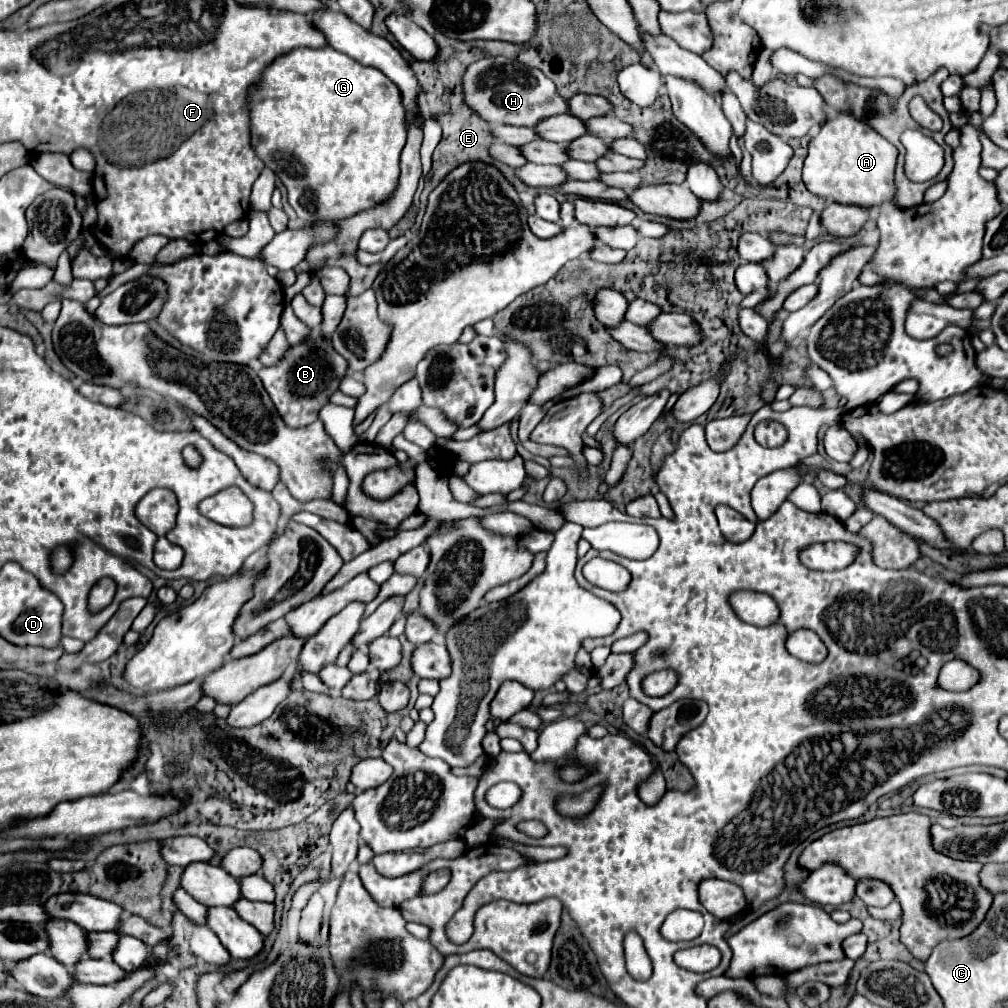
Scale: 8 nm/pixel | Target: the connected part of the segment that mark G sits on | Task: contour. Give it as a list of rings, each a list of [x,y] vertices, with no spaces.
[[[297,48],[297,50],[277,58],[265,70],[261,84],[257,84],[249,90],[249,100],[253,104],[251,106],[251,142],[253,142],[253,148],[255,148],[257,156],[265,162],[265,166],[275,170],[277,176],[281,178],[281,182],[285,184],[289,204],[297,212],[297,218],[303,224],[313,224],[317,220],[329,222],[329,220],[349,218],[357,212],[363,212],[363,210],[369,210],[377,204],[387,202],[391,198],[391,194],[395,192],[395,188],[399,184],[399,154],[405,146],[405,136],[407,136],[407,110],[403,106],[399,88],[383,72],[377,72],[375,68],[363,66],[357,60],[337,52],[333,48]]]

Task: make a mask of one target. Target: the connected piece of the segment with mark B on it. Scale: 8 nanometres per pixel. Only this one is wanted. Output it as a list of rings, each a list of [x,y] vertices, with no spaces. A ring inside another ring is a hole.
[[[313,328],[311,334],[301,344],[291,344],[285,360],[275,366],[259,368],[259,378],[271,396],[279,416],[287,426],[307,426],[319,418],[319,410],[329,402],[331,394],[339,390],[339,382],[347,376],[347,362],[335,352],[329,338],[321,334],[319,328]]]

